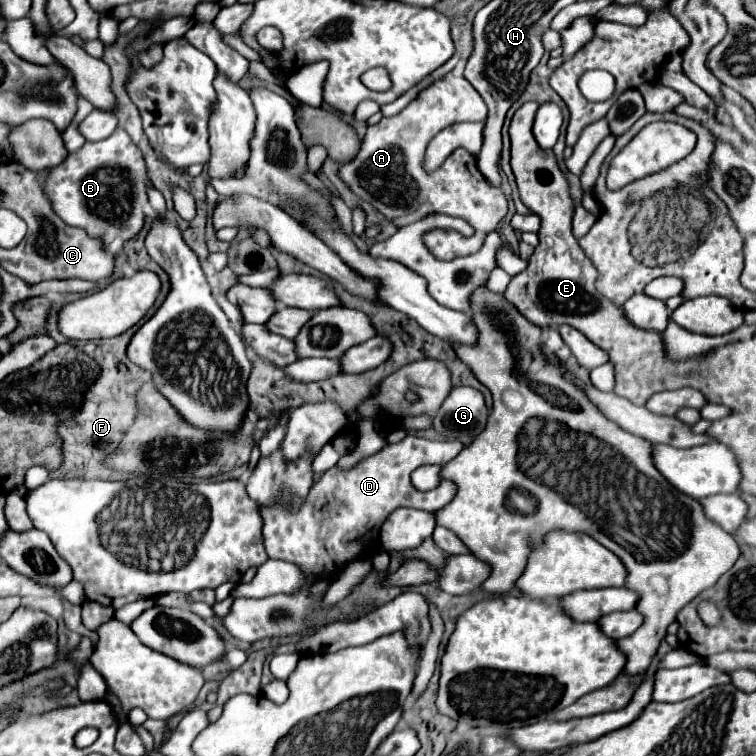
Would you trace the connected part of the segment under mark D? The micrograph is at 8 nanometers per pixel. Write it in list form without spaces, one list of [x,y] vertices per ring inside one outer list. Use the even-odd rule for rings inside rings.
[[[406,436],[398,444],[388,444],[370,458],[358,462],[352,470],[328,470],[312,486],[298,514],[288,514],[282,506],[262,508],[262,534],[270,558],[296,562],[302,570],[314,572],[318,578],[336,574],[346,562],[378,550],[376,534],[386,516],[400,508],[436,510],[446,506],[456,486],[442,482],[438,490],[416,492],[410,484],[410,474],[426,464],[446,464],[460,454],[460,442],[432,442],[418,436]]]

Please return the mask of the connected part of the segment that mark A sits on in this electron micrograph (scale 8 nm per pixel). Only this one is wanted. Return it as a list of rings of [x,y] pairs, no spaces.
[[[448,72],[444,78],[422,90],[400,114],[382,118],[378,124],[368,126],[362,148],[352,162],[342,166],[340,178],[350,186],[350,190],[364,202],[372,204],[388,220],[406,218],[418,212],[418,220],[428,214],[440,212],[448,216],[460,216],[474,226],[475,234],[466,238],[456,230],[434,228],[424,234],[426,248],[440,260],[452,260],[458,256],[474,254],[481,248],[486,235],[496,230],[498,222],[506,216],[508,204],[504,192],[492,186],[478,170],[476,158],[464,148],[456,148],[440,170],[426,174],[420,166],[422,150],[440,130],[456,122],[480,122],[488,114],[484,100],[470,86],[464,76],[454,76]]]

